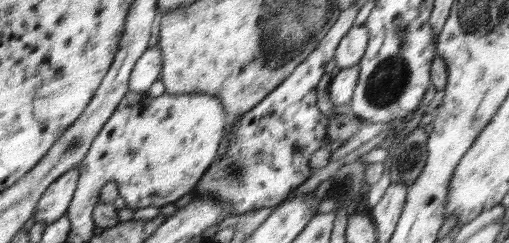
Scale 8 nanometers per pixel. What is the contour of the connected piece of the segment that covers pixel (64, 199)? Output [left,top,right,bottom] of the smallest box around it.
[34,168,82,226]

